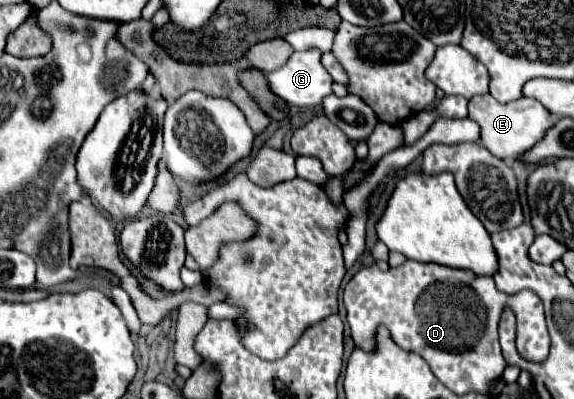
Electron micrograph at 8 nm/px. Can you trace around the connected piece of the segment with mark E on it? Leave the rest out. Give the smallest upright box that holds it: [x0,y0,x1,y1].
[469,94,555,160]

